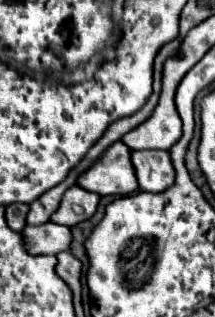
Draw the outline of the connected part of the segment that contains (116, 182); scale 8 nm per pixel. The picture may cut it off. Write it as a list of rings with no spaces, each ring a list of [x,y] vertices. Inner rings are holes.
[[[122,142],[112,144],[112,148],[108,148],[92,168],[78,176],[76,184],[100,196],[124,196],[136,192],[138,180],[134,166],[130,164],[130,150]]]

